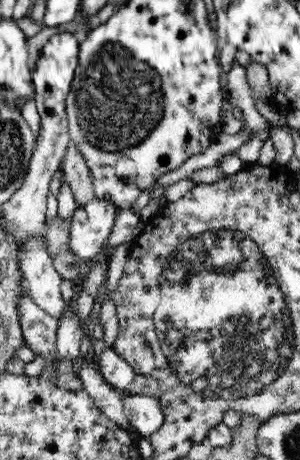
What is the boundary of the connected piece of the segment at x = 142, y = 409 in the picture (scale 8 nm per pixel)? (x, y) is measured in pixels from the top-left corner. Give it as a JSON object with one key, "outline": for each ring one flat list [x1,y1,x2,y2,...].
{"outline":[[124,395,123,401,124,414,140,437,148,438,162,426,165,417,156,397]]}

